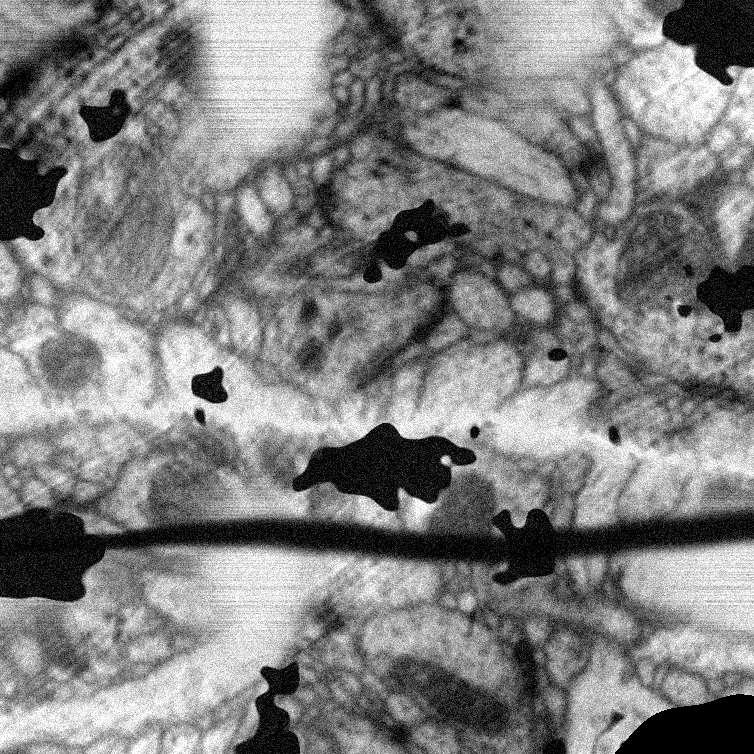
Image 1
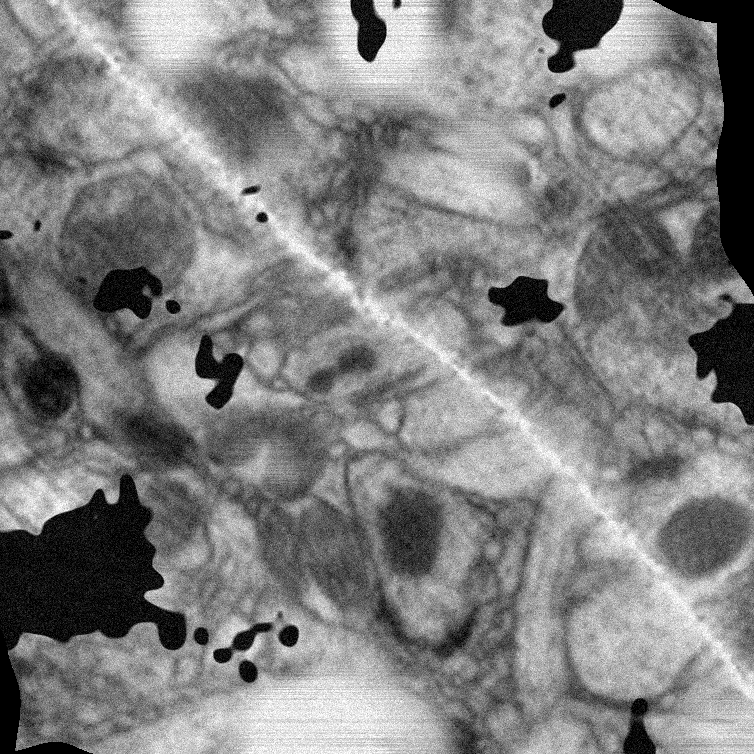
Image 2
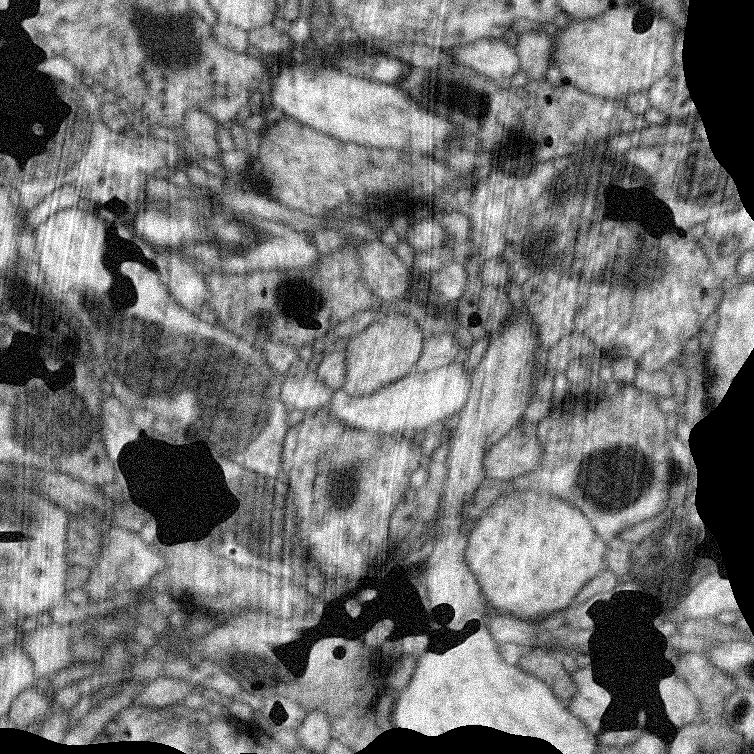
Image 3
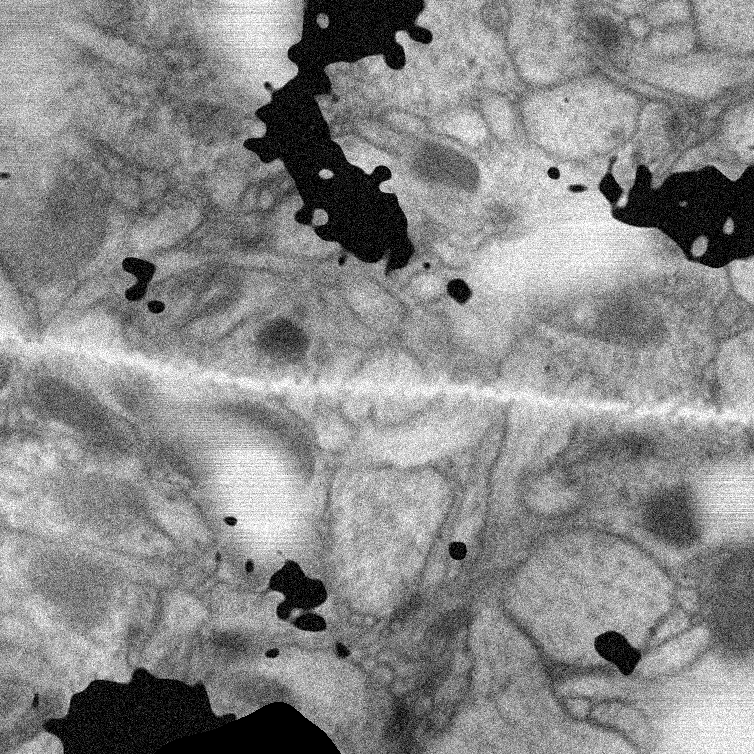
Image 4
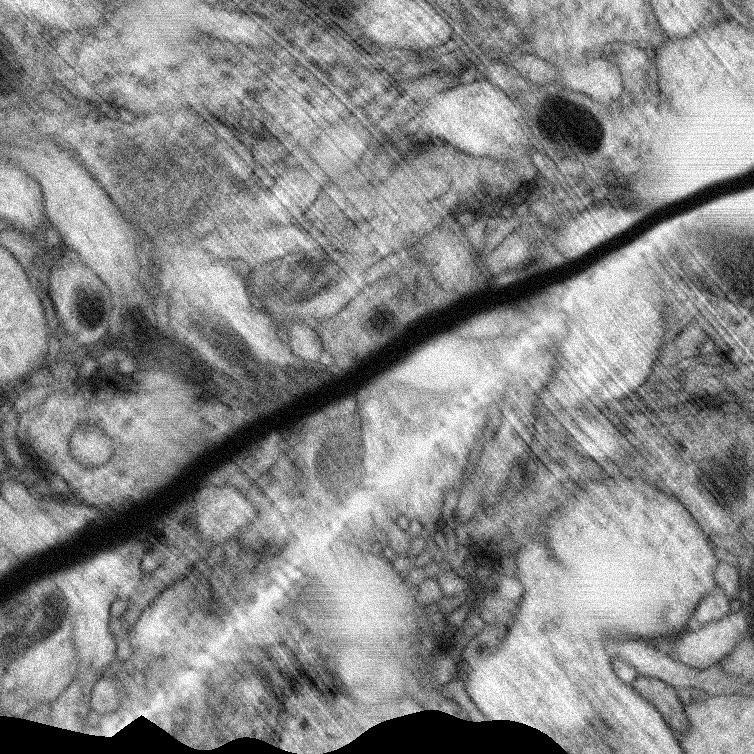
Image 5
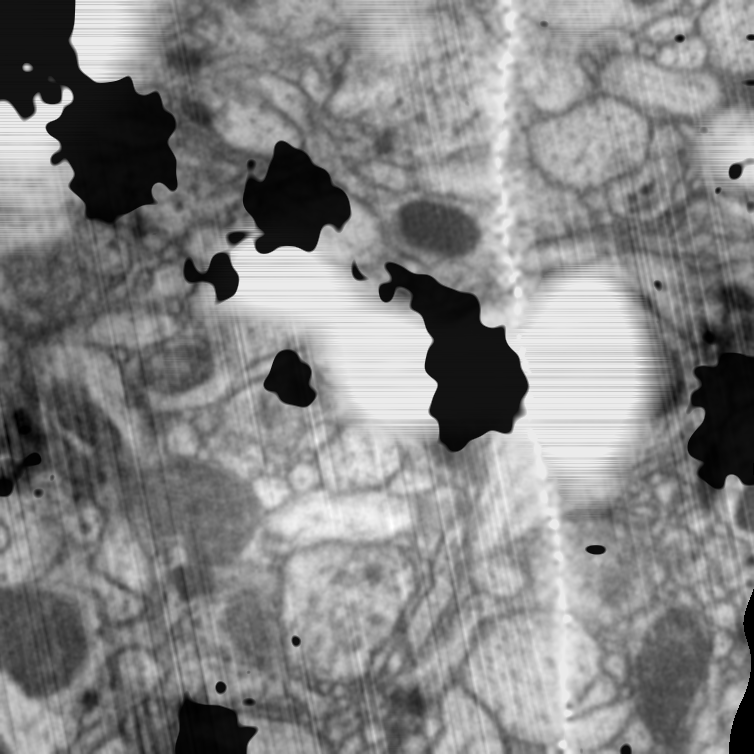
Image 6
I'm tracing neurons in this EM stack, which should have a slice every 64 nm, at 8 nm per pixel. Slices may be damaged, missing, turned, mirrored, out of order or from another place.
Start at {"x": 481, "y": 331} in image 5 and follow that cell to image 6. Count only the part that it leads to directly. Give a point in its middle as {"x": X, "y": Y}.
{"x": 405, "y": 484}

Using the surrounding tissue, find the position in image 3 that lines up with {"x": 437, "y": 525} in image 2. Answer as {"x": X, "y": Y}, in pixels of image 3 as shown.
{"x": 373, "y": 468}

